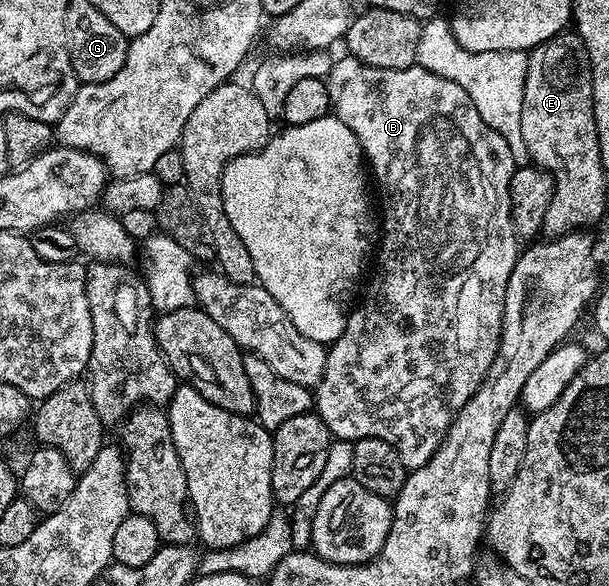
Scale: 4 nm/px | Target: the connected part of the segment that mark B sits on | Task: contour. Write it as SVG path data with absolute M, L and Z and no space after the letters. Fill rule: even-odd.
M338 58L334 62L327 76L329 106L332 114L355 133L361 146L362 156L371 168L372 178L373 175L377 178L377 187L381 190L381 211L385 214L385 232L381 235L381 252L377 255L377 272L374 273L373 280L369 283L369 292L366 293L365 300L358 307L356 304L348 312L343 333L334 343L328 344L325 372L315 388L315 411L327 425L329 434L334 440L356 441L367 437L382 439L395 449L395 453L399 453L399 461L403 461L405 468L412 469L427 465L427 461L431 461L431 457L440 449L441 442L445 439L445 432L453 424L453 418L457 416L459 409L463 409L463 405L467 405L469 398L477 392L479 385L485 380L486 373L491 369L491 361L495 361L495 353L499 349L501 340L501 322L505 308L507 281L511 277L511 269L517 260L519 245L493 245L493 251L485 249L485 253L477 259L473 273L459 281L449 283L449 281L443 281L443 277L435 273L435 271L439 271L441 221L449 221L449 213L457 213L457 205L461 205L461 201L465 201L465 195L475 193L475 191L467 191L467 189L485 189L485 185L489 183L483 175L481 163L479 163L475 149L473 149L471 141L467 139L467 135L493 135L497 130L492 125L485 123L483 117L479 117L479 109L475 109L475 105L469 100L467 93L463 89L459 89L459 85L455 85L455 81L439 77L416 65L407 69L373 68L355 58L344 58ZM447 307L453 311L449 325L447 325Z

